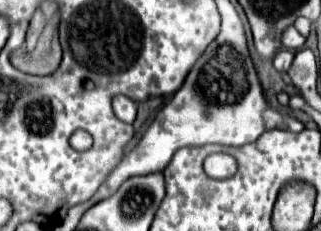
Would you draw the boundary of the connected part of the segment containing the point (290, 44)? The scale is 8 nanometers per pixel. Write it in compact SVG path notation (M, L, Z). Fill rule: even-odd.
M289 28L285 34L283 34L283 46L297 52L305 46L305 38L295 30L295 28Z

